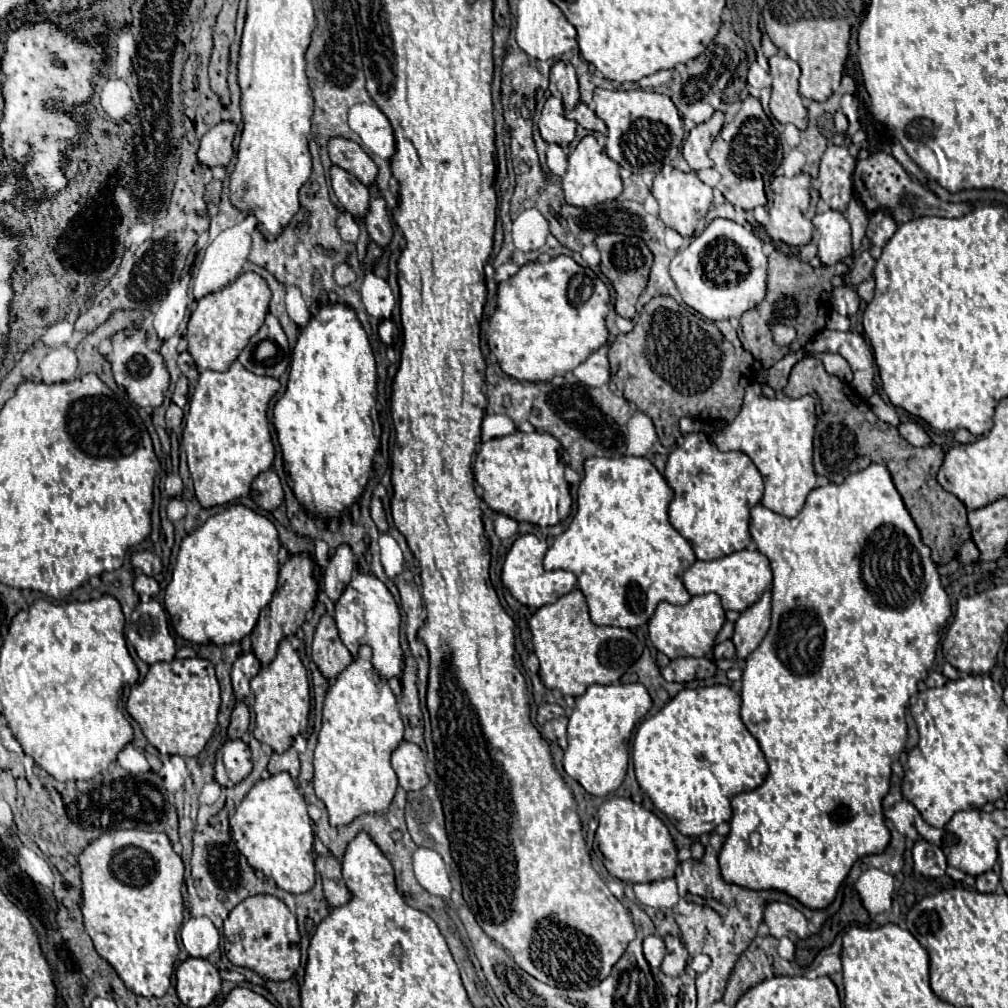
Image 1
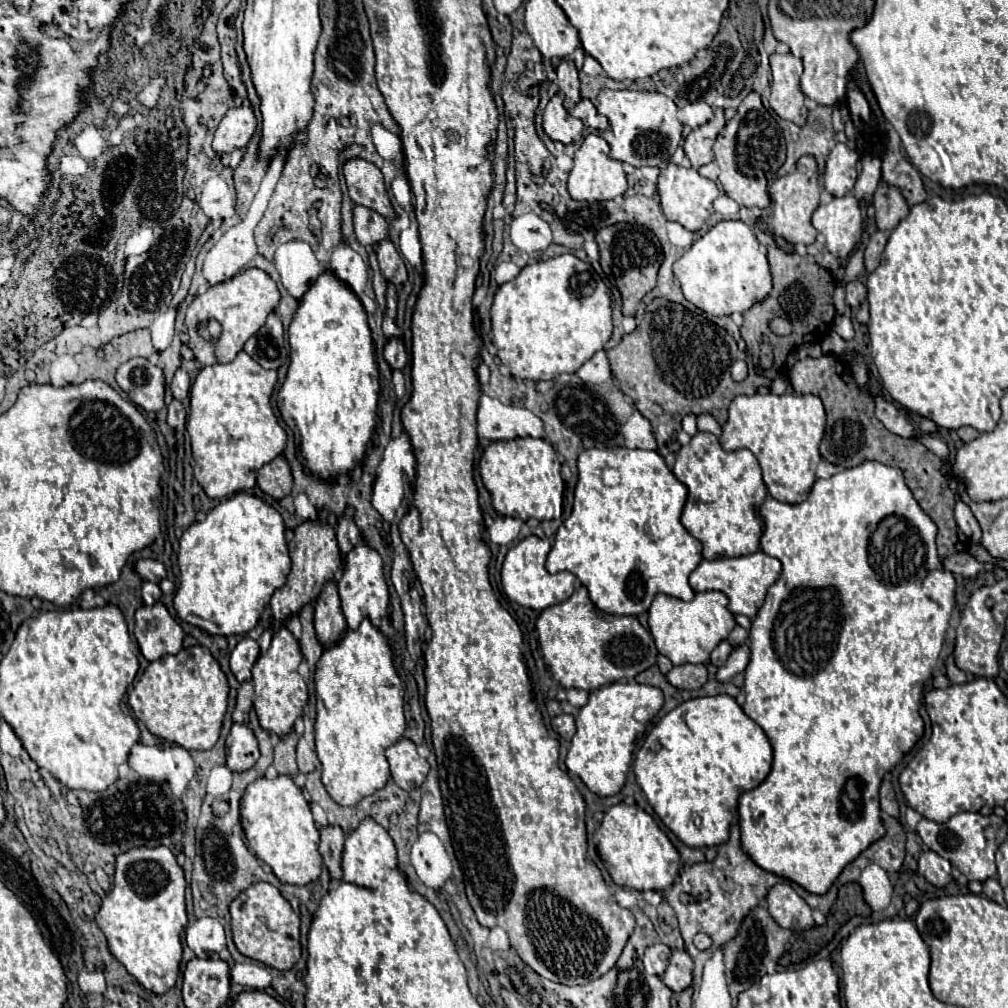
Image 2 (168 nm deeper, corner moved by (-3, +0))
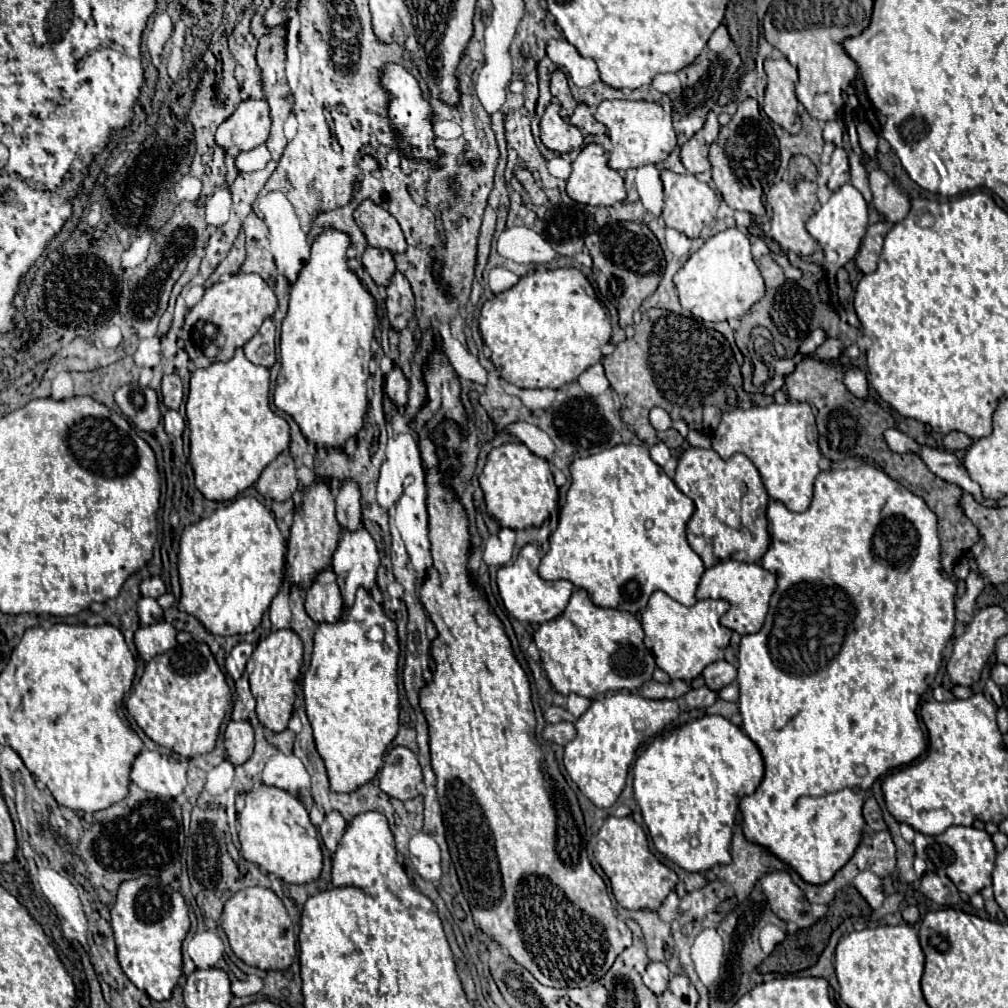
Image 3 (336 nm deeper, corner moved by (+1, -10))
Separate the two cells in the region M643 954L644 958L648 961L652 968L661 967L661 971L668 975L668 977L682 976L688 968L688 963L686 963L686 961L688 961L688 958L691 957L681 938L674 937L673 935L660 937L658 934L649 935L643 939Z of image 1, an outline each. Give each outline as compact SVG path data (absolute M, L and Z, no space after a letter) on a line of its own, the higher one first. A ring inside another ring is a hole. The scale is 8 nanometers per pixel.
M652 934L643 939L644 958L652 968L661 967L665 953L666 947L663 937L658 936L658 934Z
M667 935L667 937L663 937L663 940L666 953L661 964L661 971L668 977L682 976L688 968L686 961L691 957L684 942L673 935Z

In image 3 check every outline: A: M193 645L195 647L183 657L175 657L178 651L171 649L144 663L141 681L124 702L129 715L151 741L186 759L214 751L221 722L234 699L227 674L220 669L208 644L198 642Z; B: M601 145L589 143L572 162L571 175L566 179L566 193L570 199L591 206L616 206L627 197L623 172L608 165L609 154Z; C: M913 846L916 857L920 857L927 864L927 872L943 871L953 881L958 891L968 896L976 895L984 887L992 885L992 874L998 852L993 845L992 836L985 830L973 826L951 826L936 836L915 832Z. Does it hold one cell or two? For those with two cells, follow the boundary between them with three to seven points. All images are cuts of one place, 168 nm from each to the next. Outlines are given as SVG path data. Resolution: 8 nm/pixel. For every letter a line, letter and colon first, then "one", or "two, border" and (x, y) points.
A: one
B: one
C: one

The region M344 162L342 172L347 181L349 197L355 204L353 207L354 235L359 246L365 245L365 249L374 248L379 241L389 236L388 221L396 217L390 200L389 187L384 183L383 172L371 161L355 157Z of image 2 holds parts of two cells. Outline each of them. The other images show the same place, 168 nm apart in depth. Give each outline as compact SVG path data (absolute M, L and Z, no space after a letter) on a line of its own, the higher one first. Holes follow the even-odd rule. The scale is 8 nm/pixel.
M355 157L344 161L343 175L353 204L377 211L387 220L396 217L390 200L389 187L384 183L383 172L377 165Z
M363 205L353 207L354 235L359 246L365 249L374 248L379 241L389 236L387 218Z

